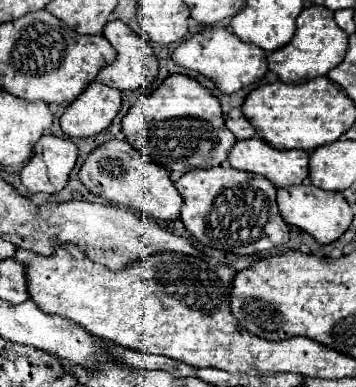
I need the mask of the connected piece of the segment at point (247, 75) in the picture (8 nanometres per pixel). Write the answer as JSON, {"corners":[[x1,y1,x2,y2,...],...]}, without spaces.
{"corners":[[208,27,200,33,192,35,190,39,186,39,184,43,180,43,174,49,172,59,176,65,202,73,216,85,216,89,220,89,226,95,236,93,252,83,258,83,268,71,266,53,260,47,240,41,232,31,220,29,220,27]]}

